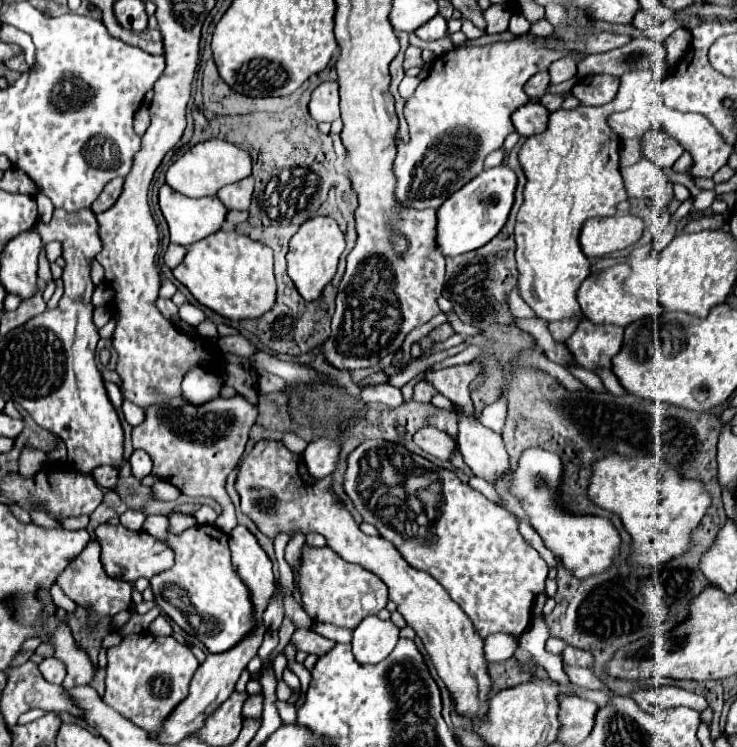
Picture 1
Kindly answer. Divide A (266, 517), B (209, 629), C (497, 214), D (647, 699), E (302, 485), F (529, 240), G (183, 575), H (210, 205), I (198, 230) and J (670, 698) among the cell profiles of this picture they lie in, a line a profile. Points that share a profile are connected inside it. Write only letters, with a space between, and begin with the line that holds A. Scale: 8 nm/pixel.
A E
B G
C
D J
F
H I

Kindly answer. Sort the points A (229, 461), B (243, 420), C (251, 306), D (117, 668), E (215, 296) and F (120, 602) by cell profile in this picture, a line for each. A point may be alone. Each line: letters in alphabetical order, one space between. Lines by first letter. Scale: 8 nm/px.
A B
C E
D
F

